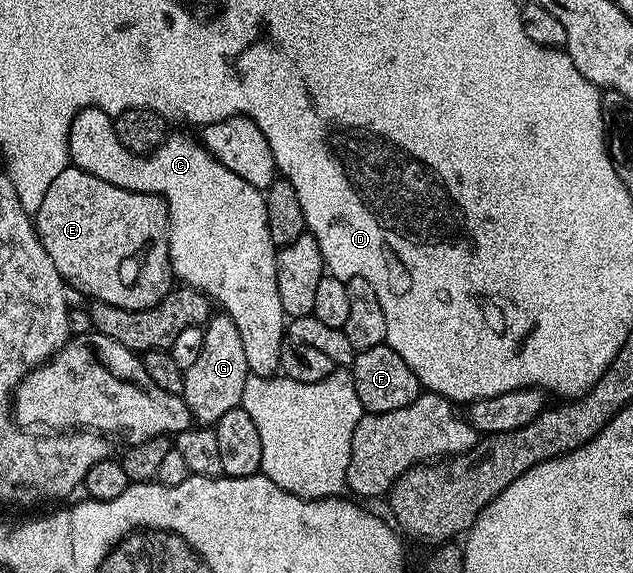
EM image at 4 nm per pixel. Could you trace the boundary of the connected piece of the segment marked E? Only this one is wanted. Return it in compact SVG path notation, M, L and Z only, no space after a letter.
M70 167L59 171L51 187L47 187L47 196L35 214L35 228L61 278L72 288L74 285L79 292L86 293L86 298L128 310L150 309L168 295L174 284L173 268L169 266L169 209L153 193L124 189Z

